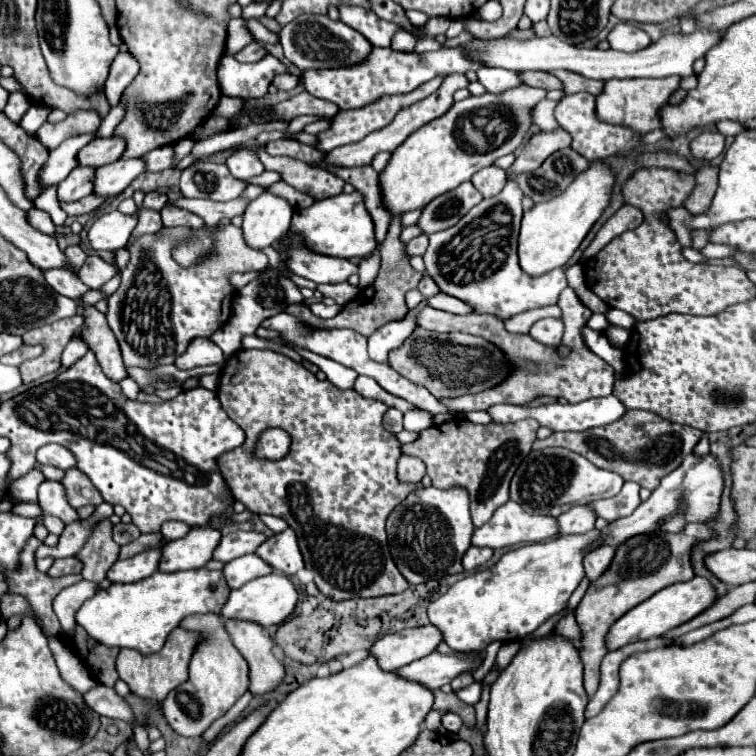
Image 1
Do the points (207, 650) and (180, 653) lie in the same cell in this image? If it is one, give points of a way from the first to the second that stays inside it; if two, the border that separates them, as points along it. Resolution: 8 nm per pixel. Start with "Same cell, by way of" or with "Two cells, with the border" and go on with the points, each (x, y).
Two cells, with the border (159, 705), (169, 695), (169, 692), (187, 682), (191, 658), (200, 644), (200, 634), (198, 632), (180, 627)

